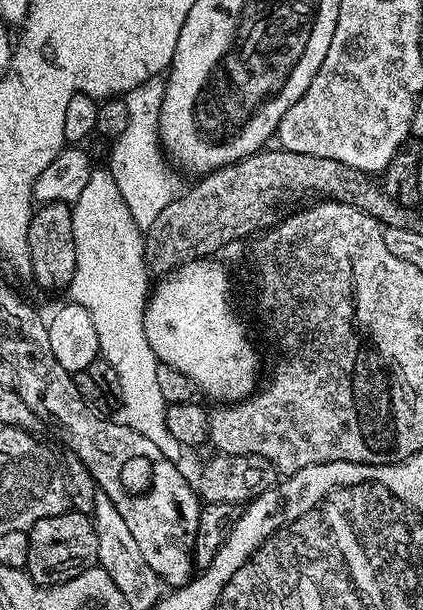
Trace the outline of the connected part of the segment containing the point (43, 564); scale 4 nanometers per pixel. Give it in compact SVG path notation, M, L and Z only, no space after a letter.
M74 510L53 514L53 518L41 518L41 522L37 522L29 529L27 537L29 562L25 571L34 584L50 586L69 582L69 578L77 578L77 574L98 565L97 534L91 516Z

